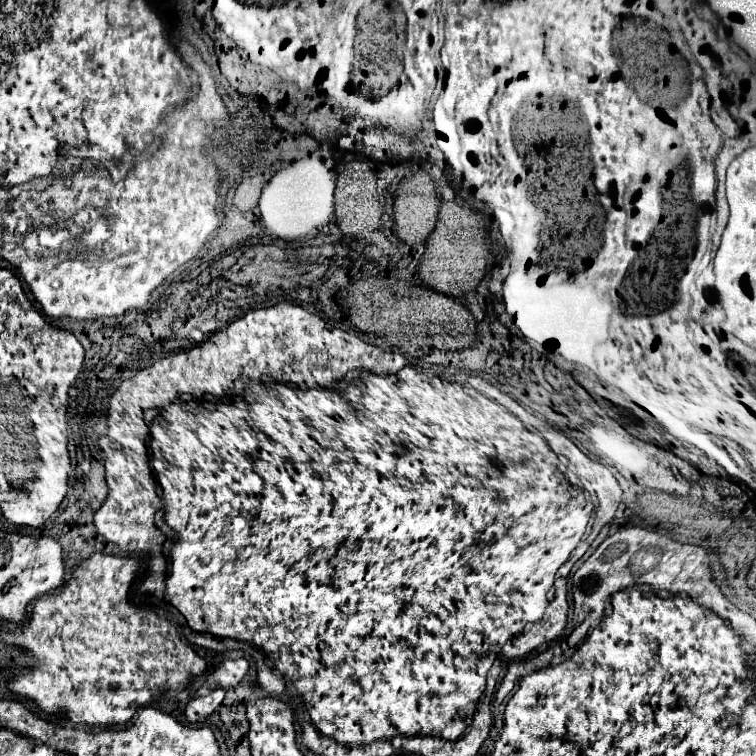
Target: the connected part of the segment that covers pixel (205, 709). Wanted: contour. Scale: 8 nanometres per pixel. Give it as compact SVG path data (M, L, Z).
M215 689L205 697L193 697L189 699L187 707L185 707L185 717L189 723L197 723L199 719L205 719L207 715L211 715L223 701L225 691L223 689Z

